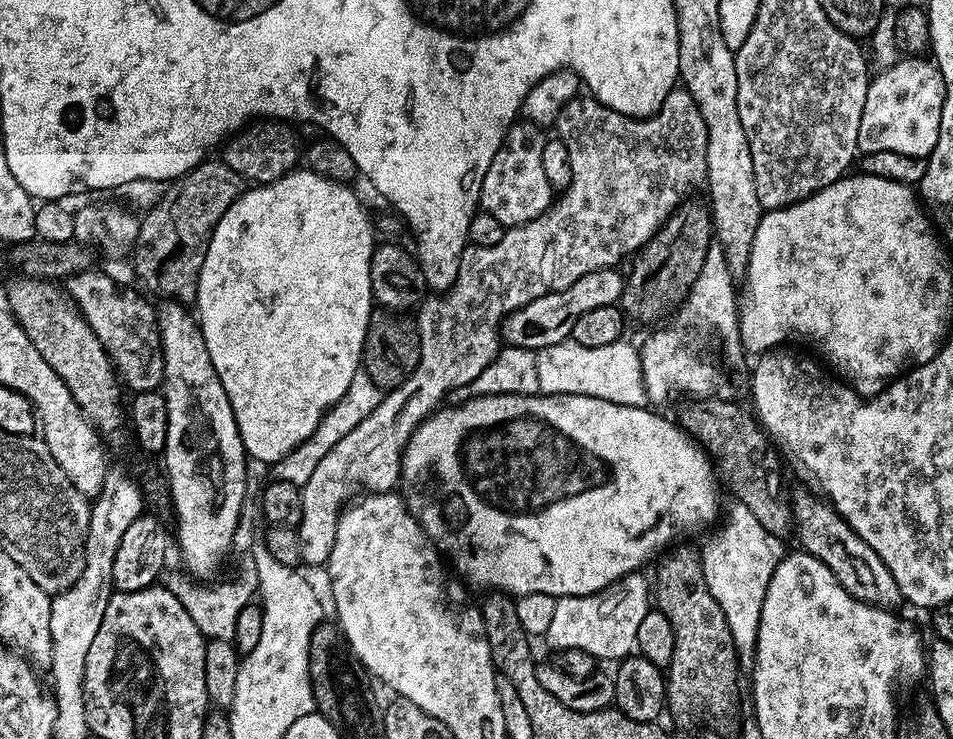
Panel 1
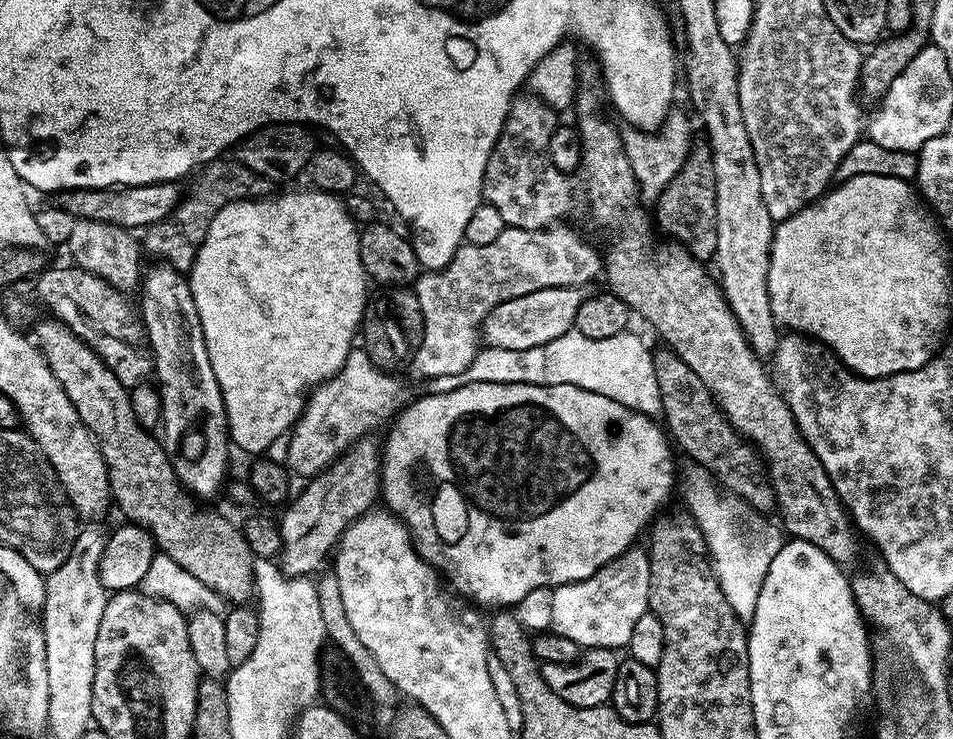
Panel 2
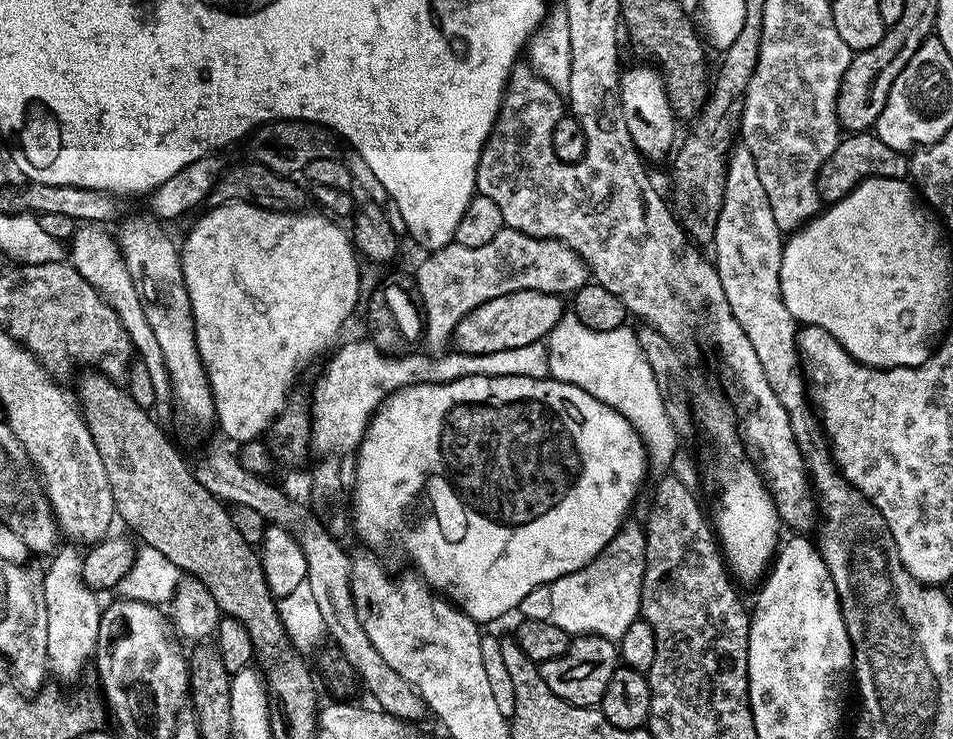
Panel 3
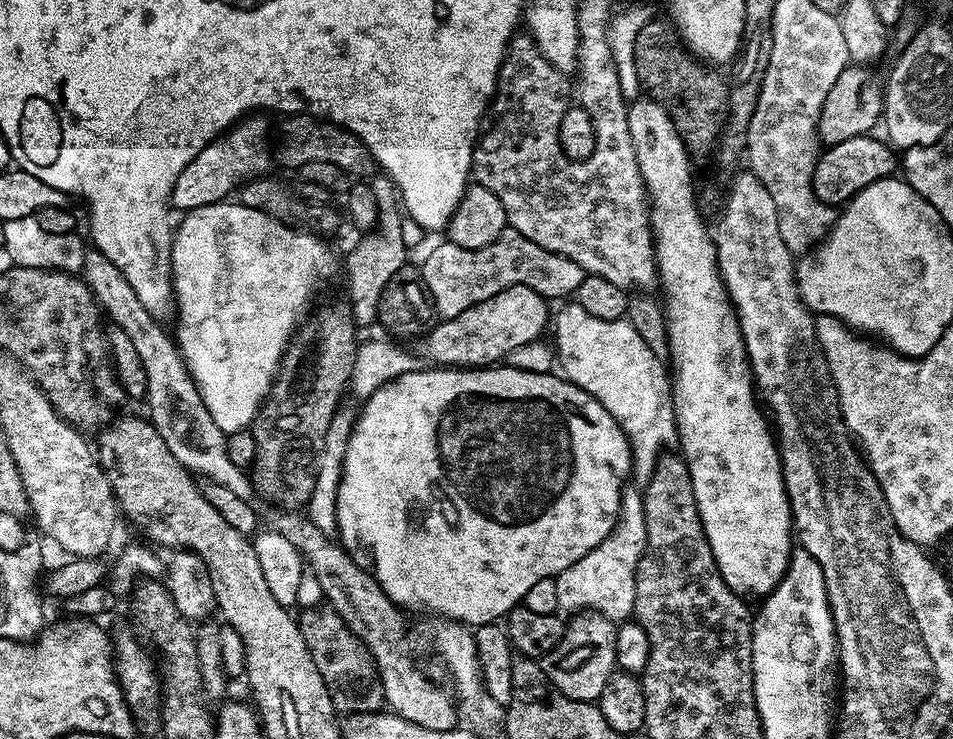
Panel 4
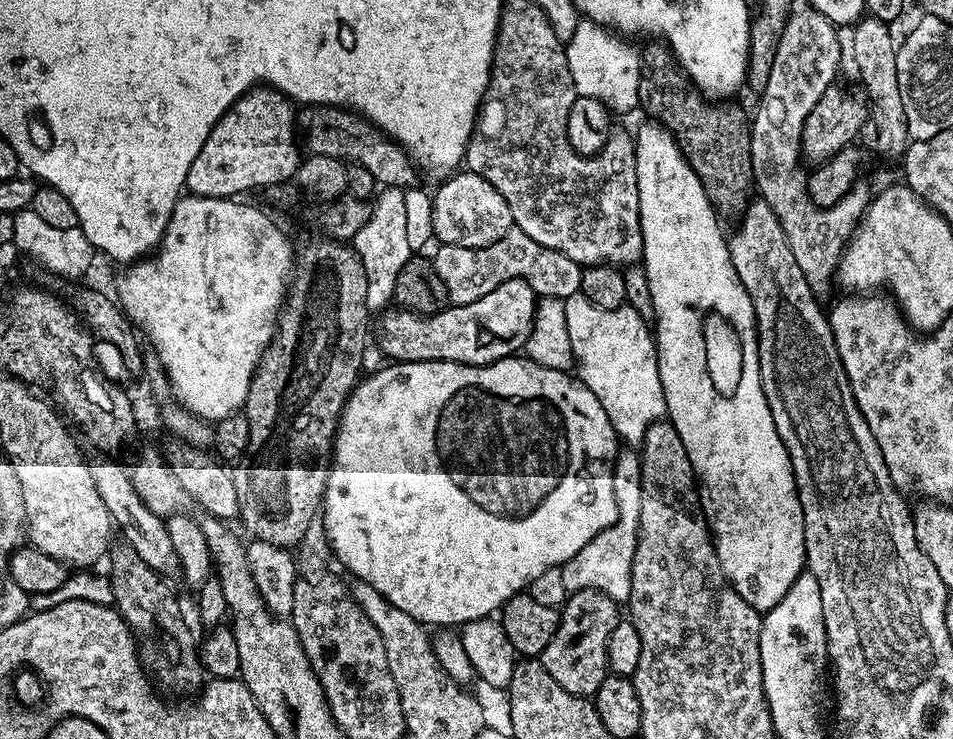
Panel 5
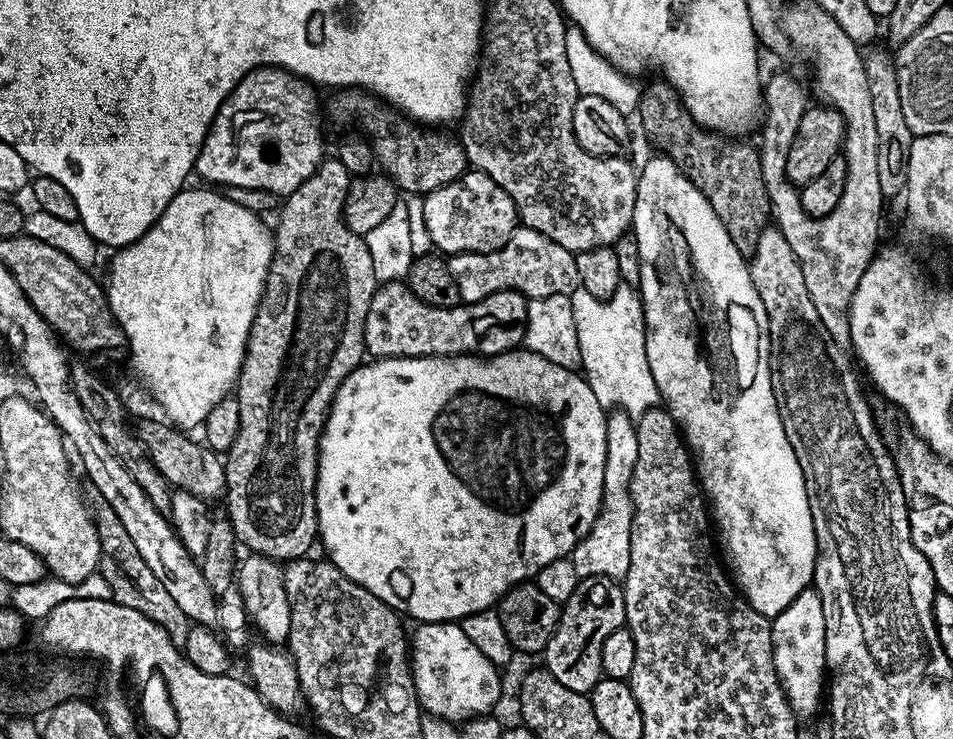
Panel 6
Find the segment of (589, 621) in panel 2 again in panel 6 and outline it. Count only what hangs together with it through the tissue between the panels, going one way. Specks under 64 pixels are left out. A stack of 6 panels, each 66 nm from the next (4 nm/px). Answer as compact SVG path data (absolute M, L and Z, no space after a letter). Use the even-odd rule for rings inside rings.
M612 410L607 413L606 422L606 474L604 475L604 503L600 509L594 526L578 542L578 546L570 553L570 559L577 577L609 576L617 582L623 581L624 575L630 570L630 530L634 510L631 498L631 475L638 462L638 438L636 437L636 420L627 412Z

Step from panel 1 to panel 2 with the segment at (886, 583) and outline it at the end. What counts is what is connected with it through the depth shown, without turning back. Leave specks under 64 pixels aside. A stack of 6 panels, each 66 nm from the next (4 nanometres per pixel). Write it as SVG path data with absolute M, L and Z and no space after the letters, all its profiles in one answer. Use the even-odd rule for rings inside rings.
M644 228L638 229L636 236L618 237L602 256L602 272L605 277L608 275L607 287L610 291L622 298L622 302L626 302L626 306L635 315L637 312L665 340L663 343L694 370L712 392L716 403L733 427L758 449L766 465L767 478L776 495L776 508L785 528L783 531L788 531L789 537L814 542L814 546L818 546L818 550L825 552L833 562L849 566L848 564L855 562L856 555L860 552L861 537L841 504L822 462L818 462L818 458L802 438L790 410L774 387L769 369L760 365L763 364L761 357L752 351L752 345L744 337L744 330L740 328L728 300L718 287L717 281L713 277L711 280L704 268L707 267L701 261L696 260L675 242L668 242L665 248L656 252L656 244Z

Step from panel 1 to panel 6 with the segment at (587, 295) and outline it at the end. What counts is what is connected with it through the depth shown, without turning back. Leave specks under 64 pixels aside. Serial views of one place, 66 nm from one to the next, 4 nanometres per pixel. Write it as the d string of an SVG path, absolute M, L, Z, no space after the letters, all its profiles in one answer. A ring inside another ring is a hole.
M381 283L370 298L370 310L366 310L364 351L369 357L385 356L497 356L519 349L524 343L527 328L529 297L523 292L495 292L475 302L461 302L452 308L439 308L422 302L411 292L407 283Z

